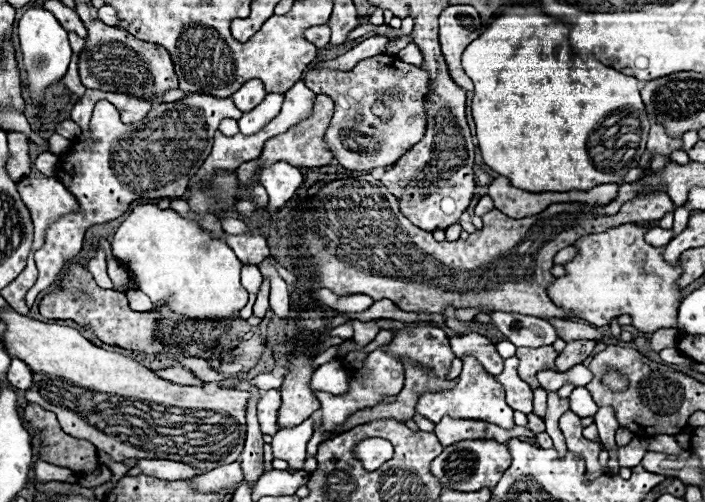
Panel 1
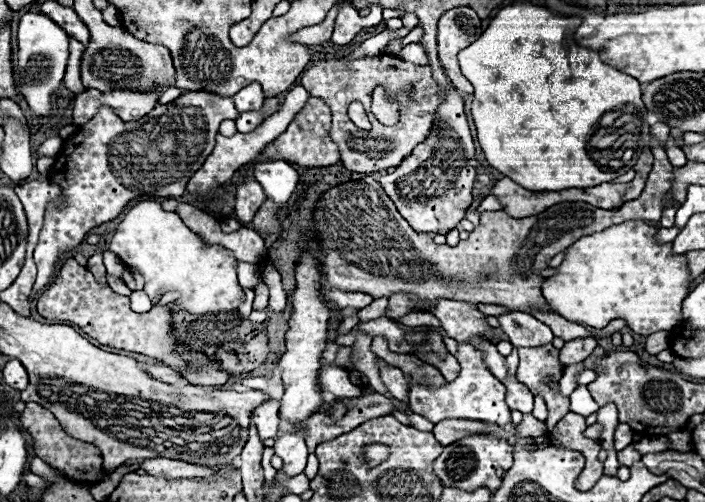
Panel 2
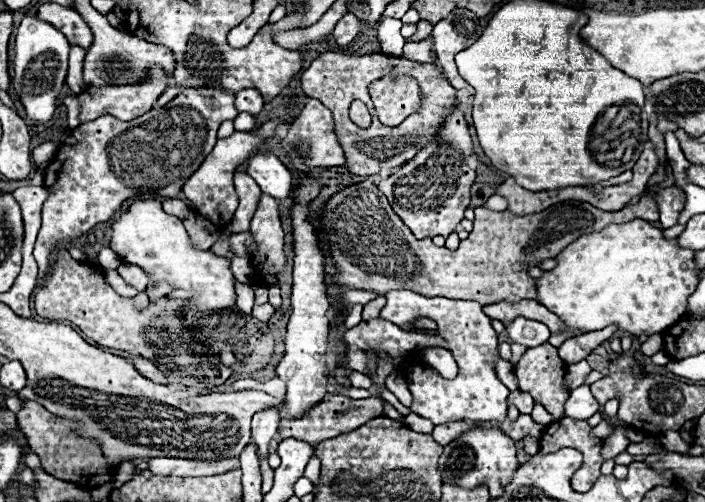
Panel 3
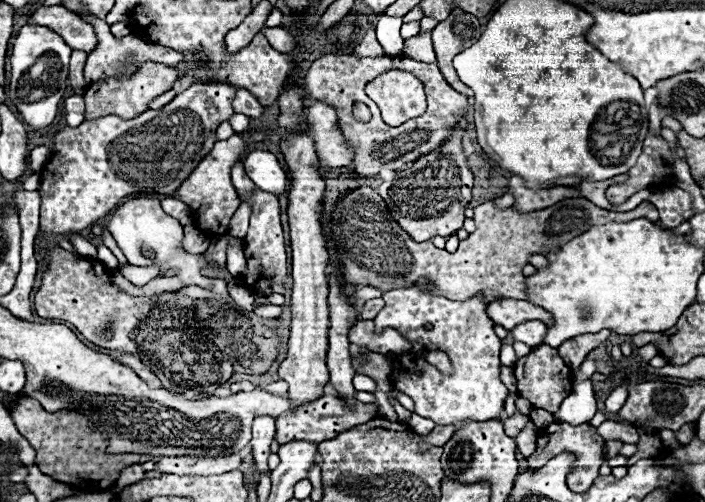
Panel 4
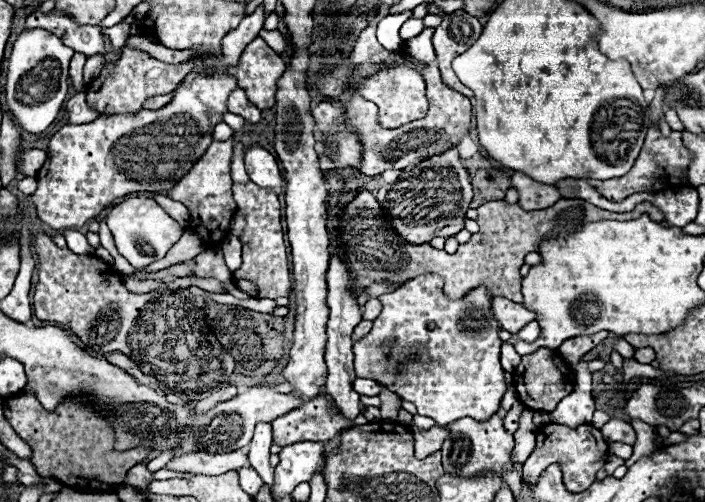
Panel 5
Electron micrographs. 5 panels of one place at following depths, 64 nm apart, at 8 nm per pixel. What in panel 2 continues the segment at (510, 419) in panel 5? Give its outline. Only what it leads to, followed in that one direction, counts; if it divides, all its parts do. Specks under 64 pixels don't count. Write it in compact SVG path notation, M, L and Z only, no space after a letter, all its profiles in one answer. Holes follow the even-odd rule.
M531 413L524 414L522 422L516 426L516 438L536 438L542 434L546 434L546 424Z

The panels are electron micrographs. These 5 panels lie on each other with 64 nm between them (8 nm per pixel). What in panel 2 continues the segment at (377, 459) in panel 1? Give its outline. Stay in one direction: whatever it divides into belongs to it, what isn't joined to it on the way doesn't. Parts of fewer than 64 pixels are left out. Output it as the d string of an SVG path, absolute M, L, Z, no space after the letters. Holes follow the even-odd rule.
M368 444L364 446L364 458L366 458L366 464L368 466L376 466L376 464L382 464L386 458L388 458L388 448L384 444Z

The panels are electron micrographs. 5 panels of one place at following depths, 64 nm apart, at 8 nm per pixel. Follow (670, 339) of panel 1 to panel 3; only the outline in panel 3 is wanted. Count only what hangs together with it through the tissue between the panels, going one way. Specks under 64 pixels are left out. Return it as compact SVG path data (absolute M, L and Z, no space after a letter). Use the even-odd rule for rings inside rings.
M652 334L644 344L642 344L642 352L646 354L646 356L654 356L656 352L660 352L662 350L662 334Z

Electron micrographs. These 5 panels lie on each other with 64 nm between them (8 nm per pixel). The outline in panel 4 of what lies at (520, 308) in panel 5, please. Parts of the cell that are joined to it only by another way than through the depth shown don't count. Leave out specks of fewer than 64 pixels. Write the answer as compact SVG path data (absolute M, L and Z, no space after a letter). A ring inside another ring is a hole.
M507 298L494 300L488 304L486 312L496 324L504 326L506 330L512 330L516 324L520 324L524 320L542 320L548 326L554 324L554 320L548 312L544 312L540 306L536 306L527 300Z

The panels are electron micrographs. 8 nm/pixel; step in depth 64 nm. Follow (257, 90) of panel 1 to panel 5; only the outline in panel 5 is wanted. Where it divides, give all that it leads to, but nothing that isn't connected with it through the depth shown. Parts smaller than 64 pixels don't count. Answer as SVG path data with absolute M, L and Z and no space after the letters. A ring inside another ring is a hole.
M236 88L230 98L228 98L228 112L232 114L238 114L242 116L246 122L258 122L260 120L260 108L256 108L248 98L246 98L246 92Z

